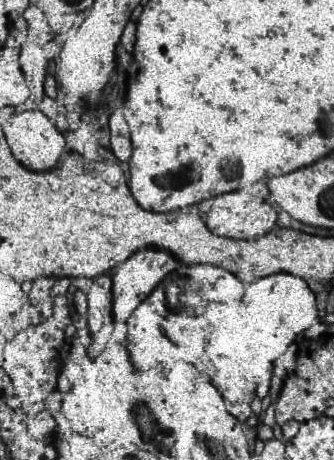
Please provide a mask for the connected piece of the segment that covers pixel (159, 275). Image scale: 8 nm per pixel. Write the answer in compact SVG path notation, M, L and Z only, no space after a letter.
M143 249L139 253L135 253L133 257L129 257L127 261L123 261L113 273L111 273L111 311L113 311L113 319L115 321L127 321L131 317L131 313L135 311L135 307L147 299L147 295L151 295L151 291L161 283L161 279L175 271L179 267L179 263L165 251L153 251L153 249Z

